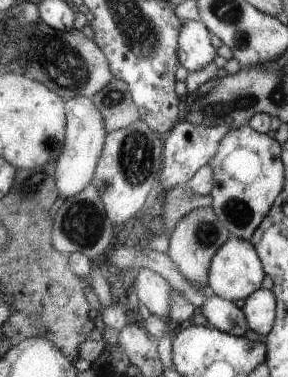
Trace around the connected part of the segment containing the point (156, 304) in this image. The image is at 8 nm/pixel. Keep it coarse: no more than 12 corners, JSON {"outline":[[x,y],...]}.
{"outline":[[140,268],[134,286],[150,315],[168,318],[171,284]]}

